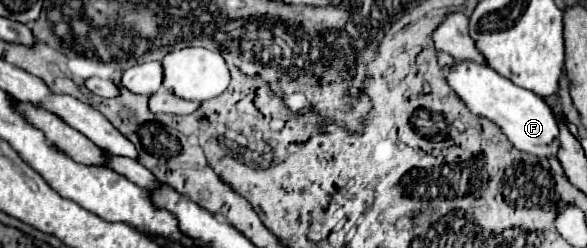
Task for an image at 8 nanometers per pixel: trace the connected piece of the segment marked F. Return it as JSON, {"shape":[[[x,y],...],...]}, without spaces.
{"shape":[[[460,62],[454,70],[450,70],[448,84],[466,102],[472,114],[486,116],[496,122],[516,148],[546,160],[558,156],[558,118],[550,104],[538,94],[516,86],[508,78],[502,78],[496,70],[490,70],[490,66],[480,66],[474,62]]]}

